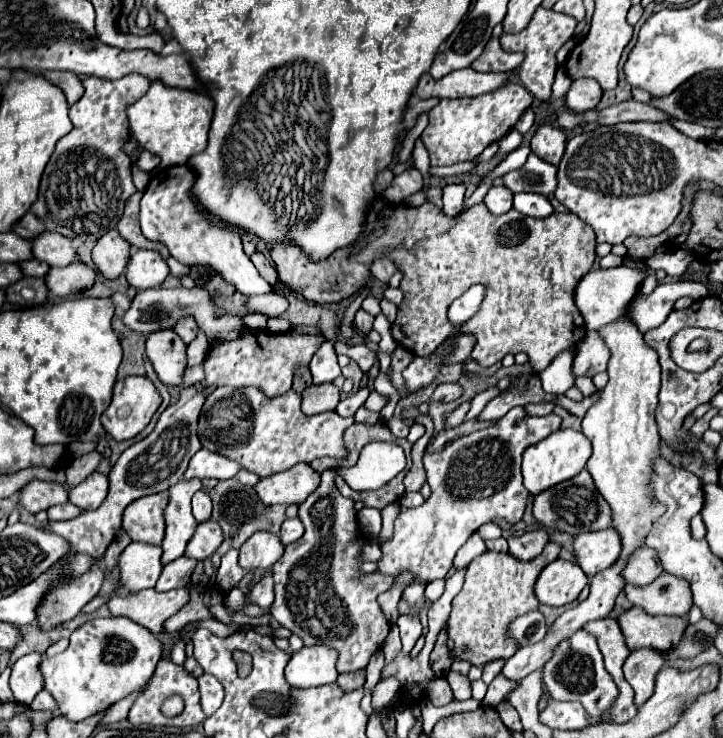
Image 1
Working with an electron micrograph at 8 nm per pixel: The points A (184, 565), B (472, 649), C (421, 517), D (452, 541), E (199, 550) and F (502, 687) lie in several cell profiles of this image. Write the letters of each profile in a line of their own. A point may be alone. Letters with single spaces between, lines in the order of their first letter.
A
B
C D
E
F

